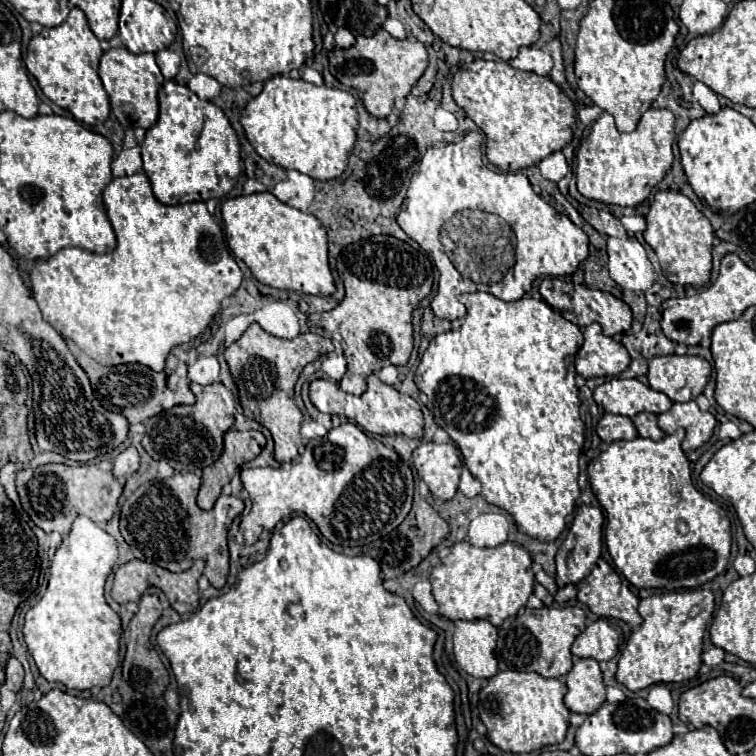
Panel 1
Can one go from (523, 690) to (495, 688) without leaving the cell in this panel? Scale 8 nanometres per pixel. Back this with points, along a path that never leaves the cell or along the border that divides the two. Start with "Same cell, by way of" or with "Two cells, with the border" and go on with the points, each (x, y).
Same cell, by way of (509, 688)

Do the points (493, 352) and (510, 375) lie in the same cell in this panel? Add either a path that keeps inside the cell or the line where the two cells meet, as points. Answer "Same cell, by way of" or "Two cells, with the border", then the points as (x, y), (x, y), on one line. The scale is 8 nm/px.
Same cell, by way of (506, 371)

